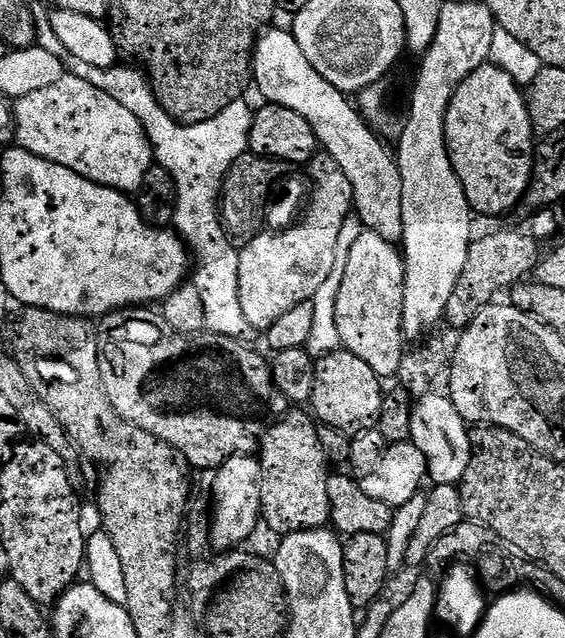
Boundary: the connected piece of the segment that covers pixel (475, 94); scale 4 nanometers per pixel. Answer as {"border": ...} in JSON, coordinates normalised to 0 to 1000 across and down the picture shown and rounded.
{"border":[[[873,99],[853,100],[802,147],[788,185],[791,240],[802,266],[819,288],[823,310],[834,318],[835,334],[855,339],[890,339],[927,318],[933,293],[940,288],[940,268],[947,259],[950,215],[936,191],[933,154],[924,136]]]}

